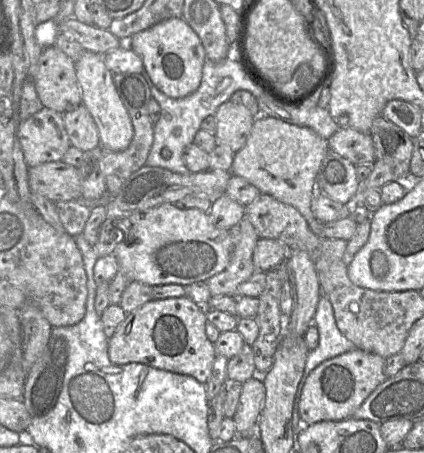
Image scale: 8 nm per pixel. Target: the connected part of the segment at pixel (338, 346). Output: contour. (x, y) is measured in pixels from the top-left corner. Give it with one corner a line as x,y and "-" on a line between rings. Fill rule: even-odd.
322,295
319,299
316,313
311,324
315,324
318,329
319,343
315,349
310,350
308,353
304,372
297,387
292,413
293,432
295,432
296,427
299,426
299,401
309,374
323,361
357,348
354,343
347,339
338,329
332,304
325,295

